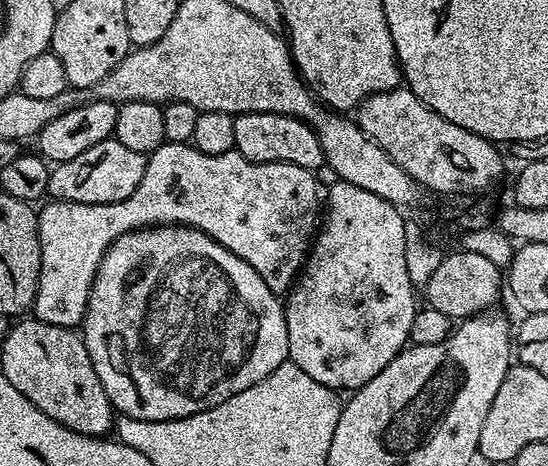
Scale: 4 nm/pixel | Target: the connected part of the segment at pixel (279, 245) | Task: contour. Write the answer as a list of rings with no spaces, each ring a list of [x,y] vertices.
[[[178,141],[160,145],[147,154],[147,158],[142,183],[134,187],[134,195],[118,203],[99,205],[52,199],[49,200],[49,205],[39,206],[36,218],[42,263],[38,275],[38,291],[31,307],[35,320],[54,323],[67,329],[79,326],[84,320],[84,312],[88,309],[92,284],[104,253],[122,235],[135,229],[161,225],[185,225],[202,231],[210,235],[210,239],[222,243],[226,251],[250,263],[250,267],[254,267],[254,271],[262,275],[266,287],[270,287],[272,293],[284,295],[291,290],[304,268],[305,261],[308,260],[318,232],[318,218],[322,213],[322,186],[312,169],[285,161],[254,163],[235,151],[222,155],[206,155],[195,149],[191,143]]]

